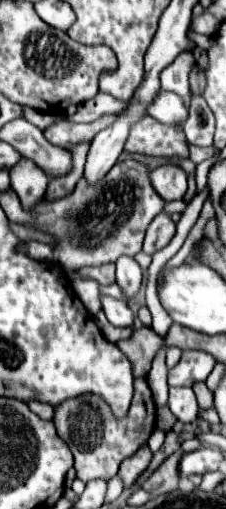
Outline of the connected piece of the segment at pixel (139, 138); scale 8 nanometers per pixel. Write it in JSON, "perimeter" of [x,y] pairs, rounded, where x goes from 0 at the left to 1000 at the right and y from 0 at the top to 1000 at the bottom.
{"perimeter":[[[655,226],[584,250],[549,293],[726,312],[832,312],[823,265]]]}

